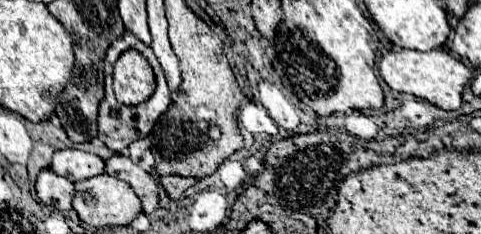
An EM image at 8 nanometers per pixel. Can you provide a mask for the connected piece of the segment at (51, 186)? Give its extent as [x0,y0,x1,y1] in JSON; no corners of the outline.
[35,169,75,211]

